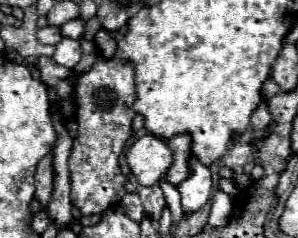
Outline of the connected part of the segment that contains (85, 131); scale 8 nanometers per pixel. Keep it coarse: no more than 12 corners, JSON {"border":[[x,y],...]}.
{"border":[[134,68],[76,78],[70,200],[100,214],[126,194]]}

